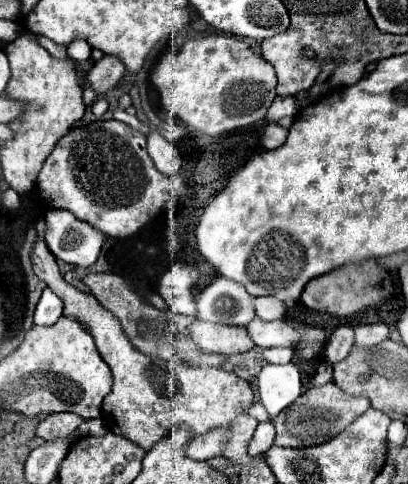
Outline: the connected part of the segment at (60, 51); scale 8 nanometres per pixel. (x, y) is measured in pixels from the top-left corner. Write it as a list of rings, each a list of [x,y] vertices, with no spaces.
[[[37,36],[37,40],[39,40],[39,44],[46,48],[53,57],[59,59],[64,59],[67,57],[67,50],[65,46],[58,45],[43,36]]]

